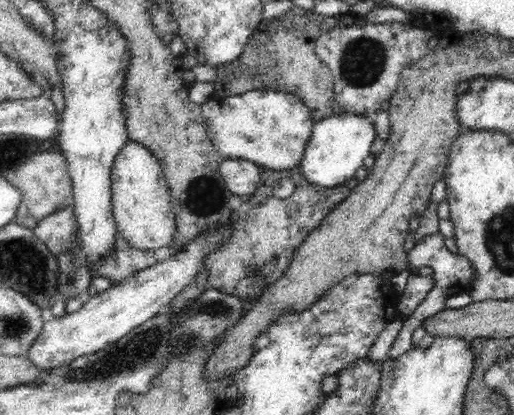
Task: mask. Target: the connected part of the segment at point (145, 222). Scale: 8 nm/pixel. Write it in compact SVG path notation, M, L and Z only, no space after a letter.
M126 141L114 159L111 191L113 217L120 236L142 250L169 247L175 233L175 212L162 165L150 150L136 141Z

